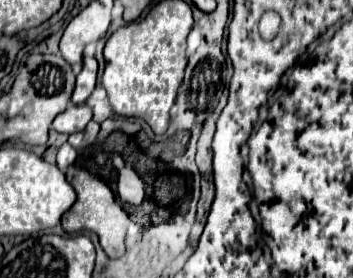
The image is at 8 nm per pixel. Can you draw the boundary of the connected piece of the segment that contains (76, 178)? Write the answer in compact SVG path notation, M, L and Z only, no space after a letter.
M70 166L66 170L66 178L72 184L72 188L76 188L76 202L74 206L62 216L62 228L66 232L80 232L80 230L90 230L96 232L100 238L100 246L104 248L104 252L108 254L108 258L120 258L126 250L124 246L124 236L126 236L126 228L130 224L128 214L120 208L120 204L116 202L112 190L94 174L90 174L88 170L80 168L80 166Z

